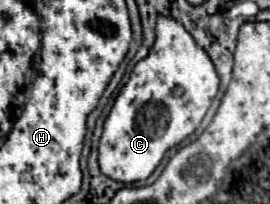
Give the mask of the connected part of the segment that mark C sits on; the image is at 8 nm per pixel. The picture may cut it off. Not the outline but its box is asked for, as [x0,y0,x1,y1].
[99,16,219,184]

